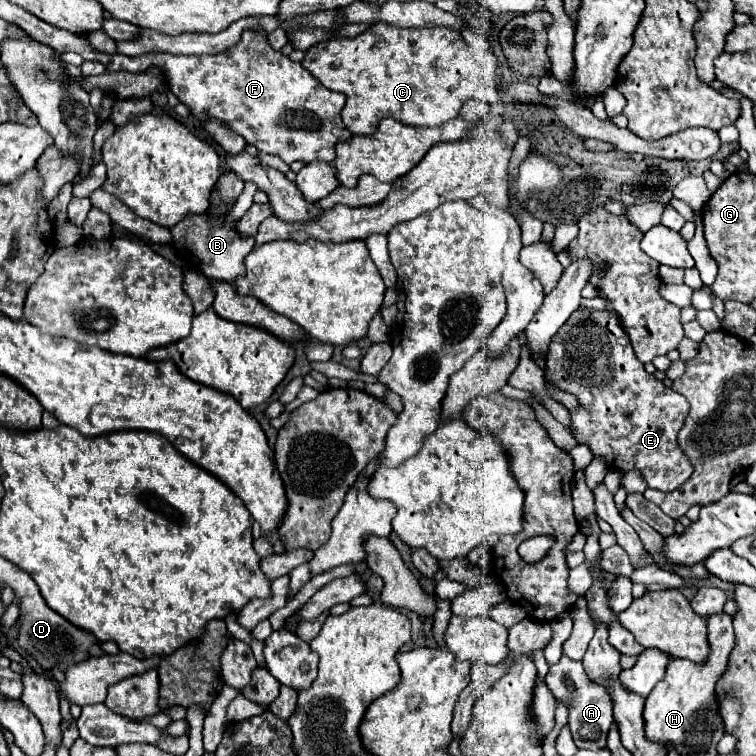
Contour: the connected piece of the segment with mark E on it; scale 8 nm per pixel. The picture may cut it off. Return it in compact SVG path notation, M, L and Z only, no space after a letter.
M588 308L576 310L570 316L568 324L560 328L556 338L552 338L548 346L546 376L554 386L578 396L586 412L572 414L574 438L576 442L590 446L596 456L604 456L610 468L624 472L638 470L646 478L648 488L656 488L662 492L676 490L680 484L684 484L684 480L688 480L688 476L692 474L692 466L688 458L680 452L676 434L680 432L690 406L684 400L684 396L680 396L672 388L666 388L660 380L656 380L652 374L644 370L644 364L636 358L632 342L626 336L626 330L622 328L620 316L616 316L616 312L598 312Z

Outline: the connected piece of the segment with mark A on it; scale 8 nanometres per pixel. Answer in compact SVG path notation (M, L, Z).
M562 656L560 662L550 666L550 672L546 676L546 684L550 692L568 706L568 726L572 730L574 742L578 748L602 748L606 744L608 730L614 724L614 702L610 696L610 690L602 684L588 678L584 664L580 660L572 660L568 656Z

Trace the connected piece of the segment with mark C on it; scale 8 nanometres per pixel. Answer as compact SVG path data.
M372 24L354 38L324 40L308 48L302 60L326 88L344 92L346 104L342 120L352 134L372 134L382 118L402 120L408 126L440 126L458 116L460 106L474 96L476 90L476 66L470 58L470 48L458 30L446 26L434 28L396 28L390 24Z

